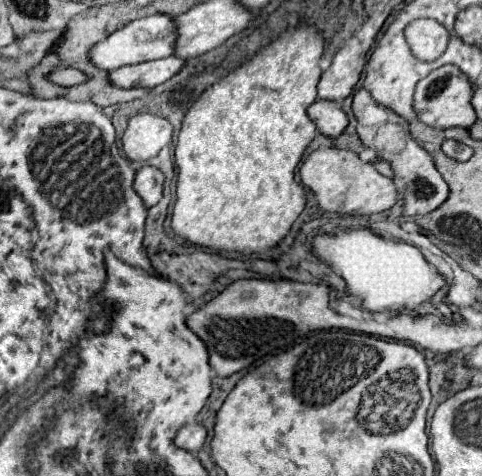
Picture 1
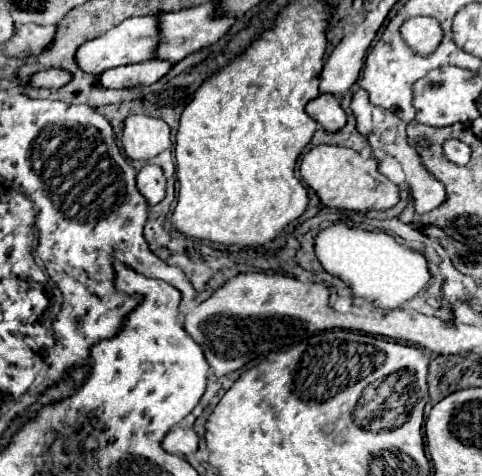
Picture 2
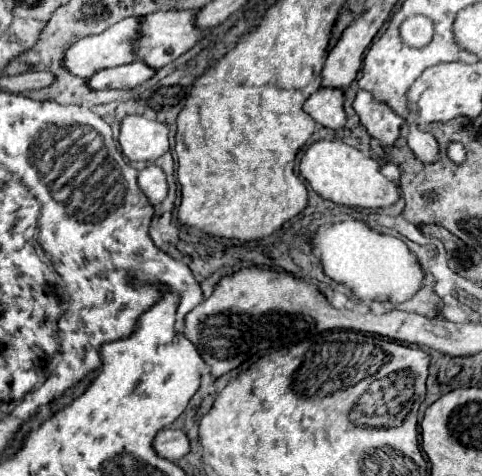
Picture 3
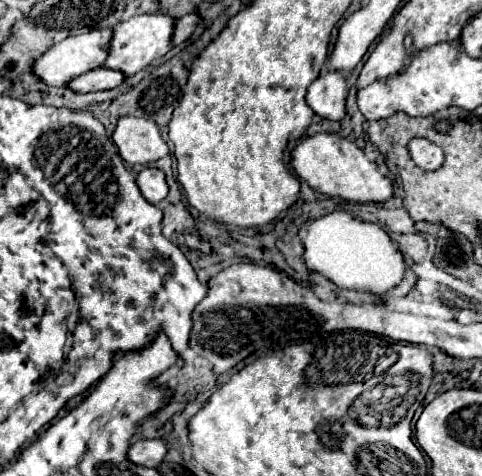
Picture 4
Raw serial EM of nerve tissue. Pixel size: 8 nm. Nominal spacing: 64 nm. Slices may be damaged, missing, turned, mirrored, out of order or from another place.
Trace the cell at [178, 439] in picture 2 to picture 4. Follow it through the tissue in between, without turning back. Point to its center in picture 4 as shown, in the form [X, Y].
[149, 453]

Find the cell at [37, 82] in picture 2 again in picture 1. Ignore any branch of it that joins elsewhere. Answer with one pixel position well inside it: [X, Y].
[61, 77]

